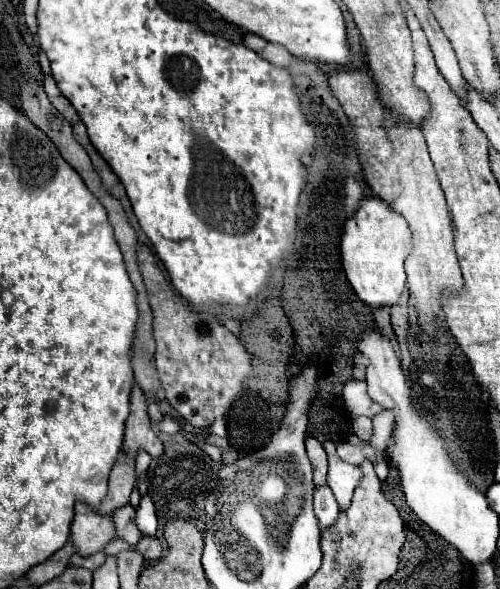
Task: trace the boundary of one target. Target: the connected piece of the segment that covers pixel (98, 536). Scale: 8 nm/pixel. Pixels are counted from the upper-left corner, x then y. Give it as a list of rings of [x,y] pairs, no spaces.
[[[85,502],[75,504],[75,518],[71,524],[71,538],[77,552],[83,556],[95,554],[105,548],[105,544],[115,538],[115,526],[111,516],[97,514],[99,510],[87,506]]]

